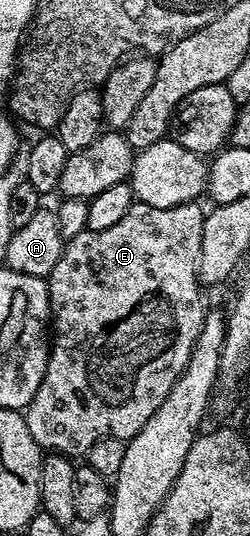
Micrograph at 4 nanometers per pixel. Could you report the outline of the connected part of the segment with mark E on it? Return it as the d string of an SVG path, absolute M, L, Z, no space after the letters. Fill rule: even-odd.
M134 201L133 207L111 228L103 228L103 232L95 232L85 229L79 232L79 236L68 239L65 250L59 256L59 264L51 268L49 277L49 316L51 319L51 345L49 347L49 359L47 360L47 372L31 400L31 404L25 407L25 423L31 428L31 436L41 447L42 451L66 456L88 455L90 448L104 438L119 438L128 440L134 438L155 416L155 408L167 400L167 394L171 388L175 388L175 382L181 378L181 374L187 368L187 360L195 348L195 340L199 340L199 332L203 328L203 320L207 313L207 305L201 299L203 287L199 281L199 256L203 248L203 224L206 211L200 210L197 202L179 204L175 208L151 208L151 204L143 204Z

